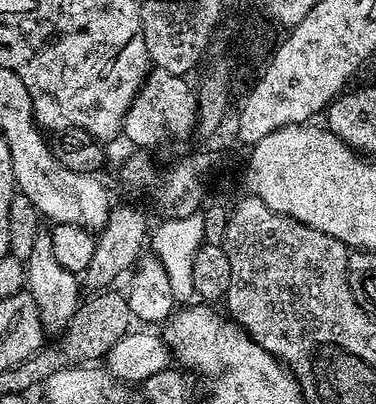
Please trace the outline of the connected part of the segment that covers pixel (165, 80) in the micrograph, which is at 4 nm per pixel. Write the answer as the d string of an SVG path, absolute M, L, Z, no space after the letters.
M153 68L145 84L139 90L139 94L131 102L131 106L125 115L125 126L123 129L124 139L129 139L134 144L134 149L148 150L157 144L157 140L165 140L168 136L189 136L198 127L197 119L197 96L194 85L188 84L185 76L176 76L162 68Z

